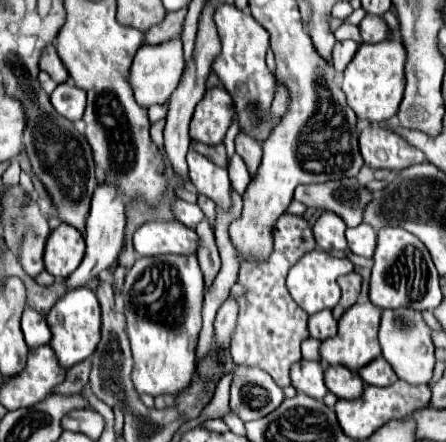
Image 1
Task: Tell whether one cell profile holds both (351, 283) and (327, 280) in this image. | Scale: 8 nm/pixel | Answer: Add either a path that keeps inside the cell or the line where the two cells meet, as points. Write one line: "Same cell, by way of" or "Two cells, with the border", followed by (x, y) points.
Two cells, with the border (332, 309), (339, 303), (341, 297), (341, 289), (337, 280), (340, 279), (341, 276), (344, 276), (345, 274), (350, 274), (351, 272), (357, 270)

